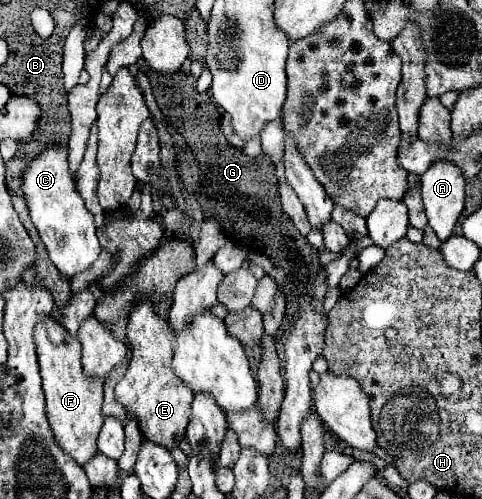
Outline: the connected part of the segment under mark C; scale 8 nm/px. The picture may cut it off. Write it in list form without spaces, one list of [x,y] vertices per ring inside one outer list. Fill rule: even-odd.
[[[66,142],[50,144],[26,166],[26,170],[22,172],[22,192],[30,210],[30,218],[60,274],[70,278],[96,262],[102,248],[96,238],[94,216],[88,214],[86,204],[76,190],[76,180],[72,178],[68,164]]]

